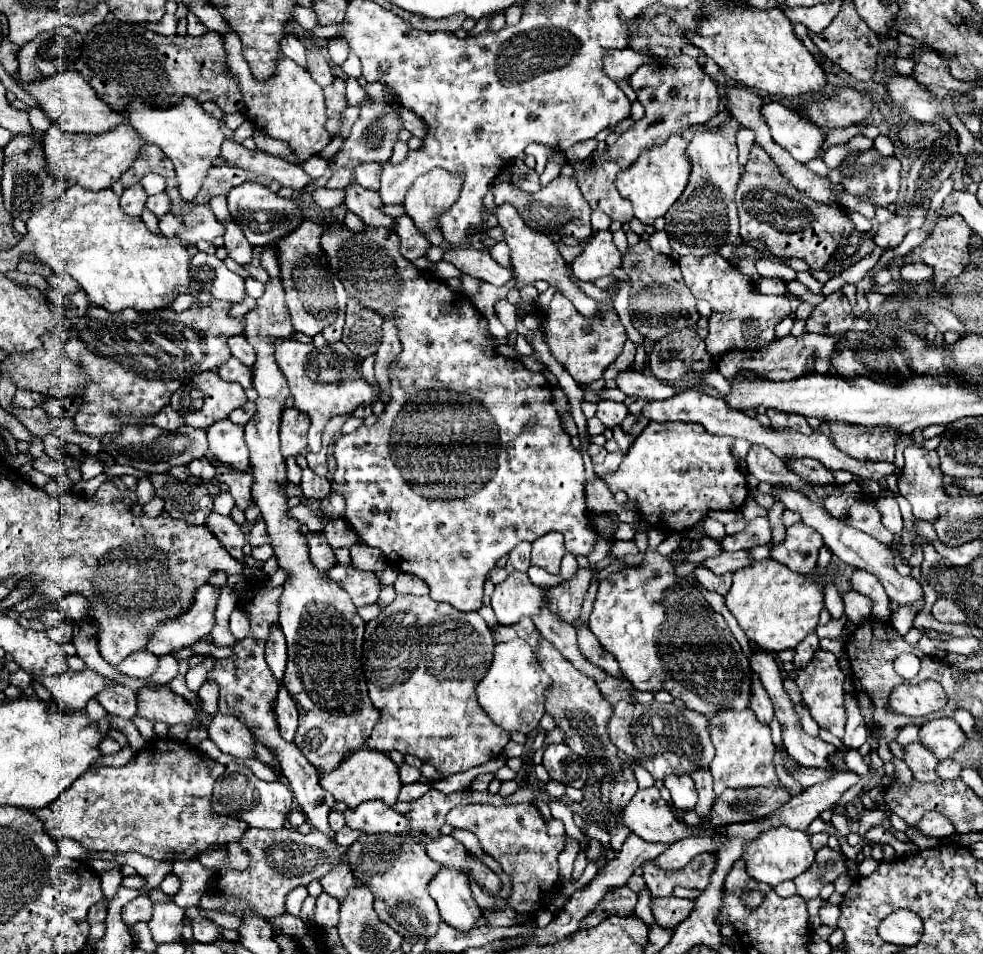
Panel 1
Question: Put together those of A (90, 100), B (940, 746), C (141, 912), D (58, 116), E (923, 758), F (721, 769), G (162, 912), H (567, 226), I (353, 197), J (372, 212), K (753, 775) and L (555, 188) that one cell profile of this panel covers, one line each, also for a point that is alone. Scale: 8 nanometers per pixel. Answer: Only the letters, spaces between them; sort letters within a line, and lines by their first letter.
A D
B
C
E
F K
G
H L
I J

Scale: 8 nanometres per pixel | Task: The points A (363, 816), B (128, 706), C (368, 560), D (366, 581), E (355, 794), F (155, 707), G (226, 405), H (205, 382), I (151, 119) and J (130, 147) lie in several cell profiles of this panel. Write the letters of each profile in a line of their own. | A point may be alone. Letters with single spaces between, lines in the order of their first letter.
A
B
C
D
E
F
G H
I
J

